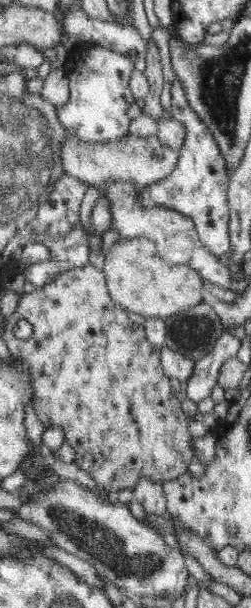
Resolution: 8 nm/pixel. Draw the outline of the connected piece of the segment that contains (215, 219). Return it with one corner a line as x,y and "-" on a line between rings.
176,74
171,83
172,95
171,113
173,118
186,128
183,145
177,151
178,162
173,173
163,181
137,191
137,202
145,209
169,208
189,216
195,224
199,240
216,256
227,254
230,249
230,207
228,206
227,187
229,173
225,169
224,155
207,125
196,115
186,99
184,84
177,79

